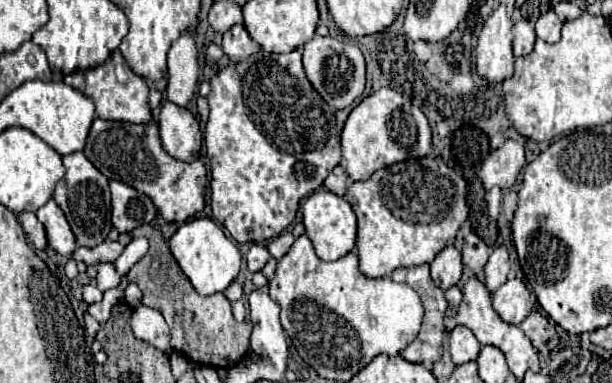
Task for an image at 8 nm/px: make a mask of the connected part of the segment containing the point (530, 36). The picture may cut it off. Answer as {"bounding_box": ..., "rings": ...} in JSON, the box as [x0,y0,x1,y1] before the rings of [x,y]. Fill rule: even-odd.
{"bounding_box":[514,19,536,57],"rings":[[[526,19],[518,21],[514,25],[514,55],[516,57],[522,57],[522,55],[528,55],[534,47],[534,41],[536,41],[536,33],[534,33],[534,25]]]}

